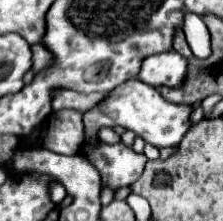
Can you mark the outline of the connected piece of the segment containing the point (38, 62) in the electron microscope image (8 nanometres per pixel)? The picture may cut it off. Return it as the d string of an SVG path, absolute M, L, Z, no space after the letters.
M33 44L31 50L33 50L33 70L35 72L39 72L51 64L53 56L49 54L49 50L43 44Z

